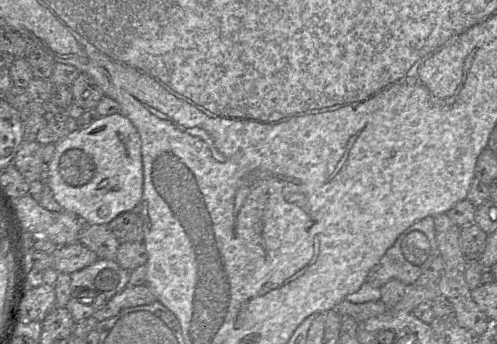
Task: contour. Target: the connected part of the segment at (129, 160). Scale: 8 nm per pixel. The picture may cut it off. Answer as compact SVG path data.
M115 113L100 116L89 126L77 129L56 143L54 155L45 167L44 181L52 190L55 200L62 206L63 210L76 215L84 224L108 224L119 214L134 210L141 201L143 191L141 139L136 127L126 115Z

